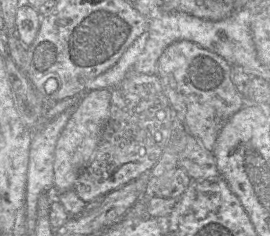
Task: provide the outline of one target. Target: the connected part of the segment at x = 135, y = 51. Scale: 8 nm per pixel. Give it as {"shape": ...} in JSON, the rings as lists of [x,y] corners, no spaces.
{"shape":[[[148,32],[140,35],[113,67],[86,84],[86,91],[111,89],[123,81],[143,52],[148,38]]]}

